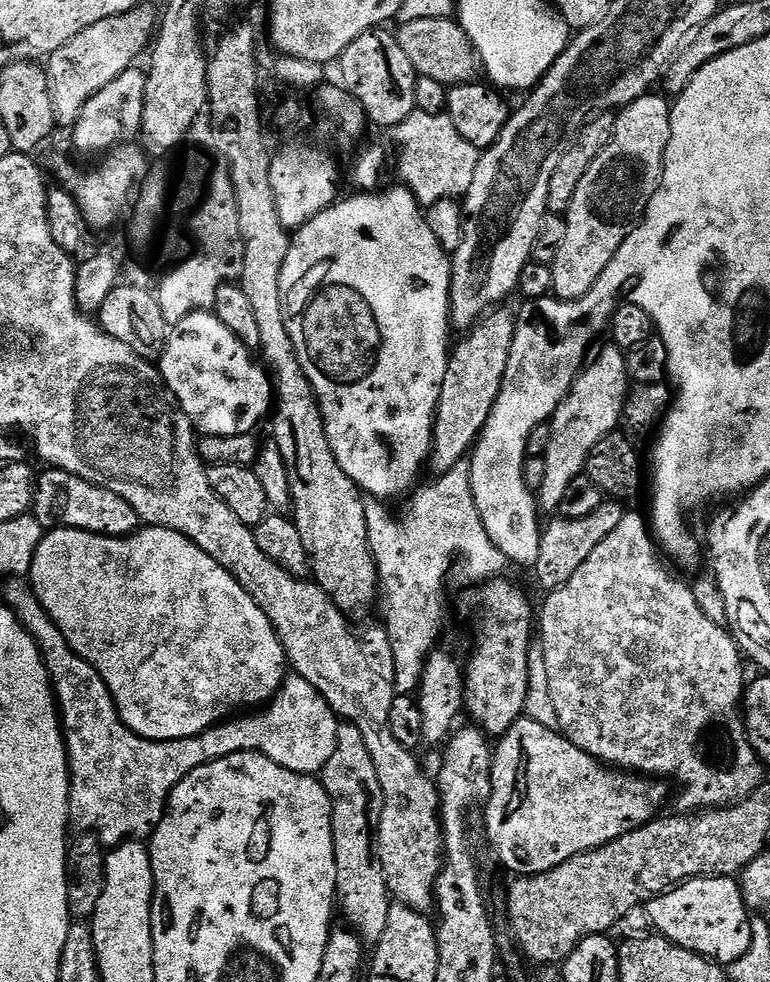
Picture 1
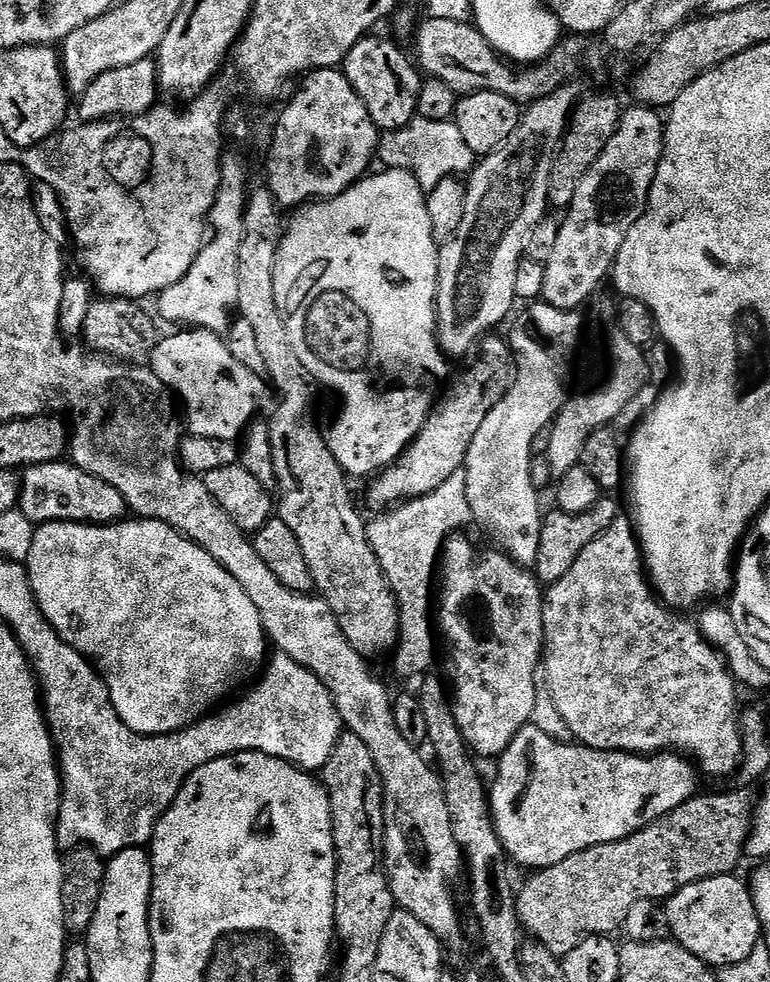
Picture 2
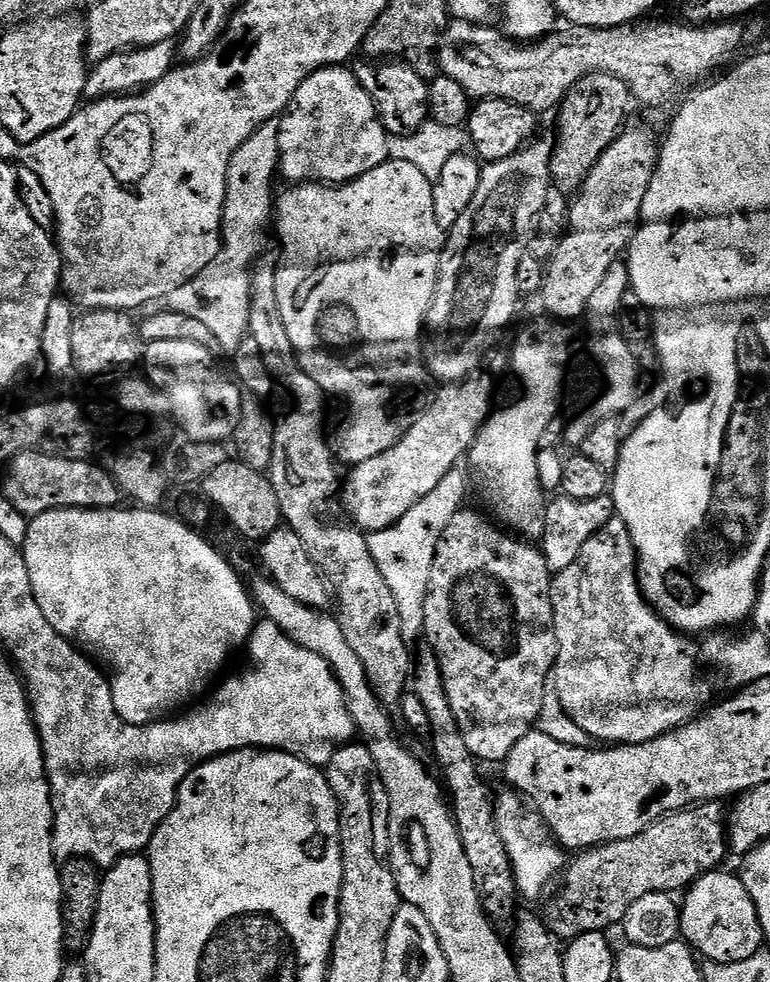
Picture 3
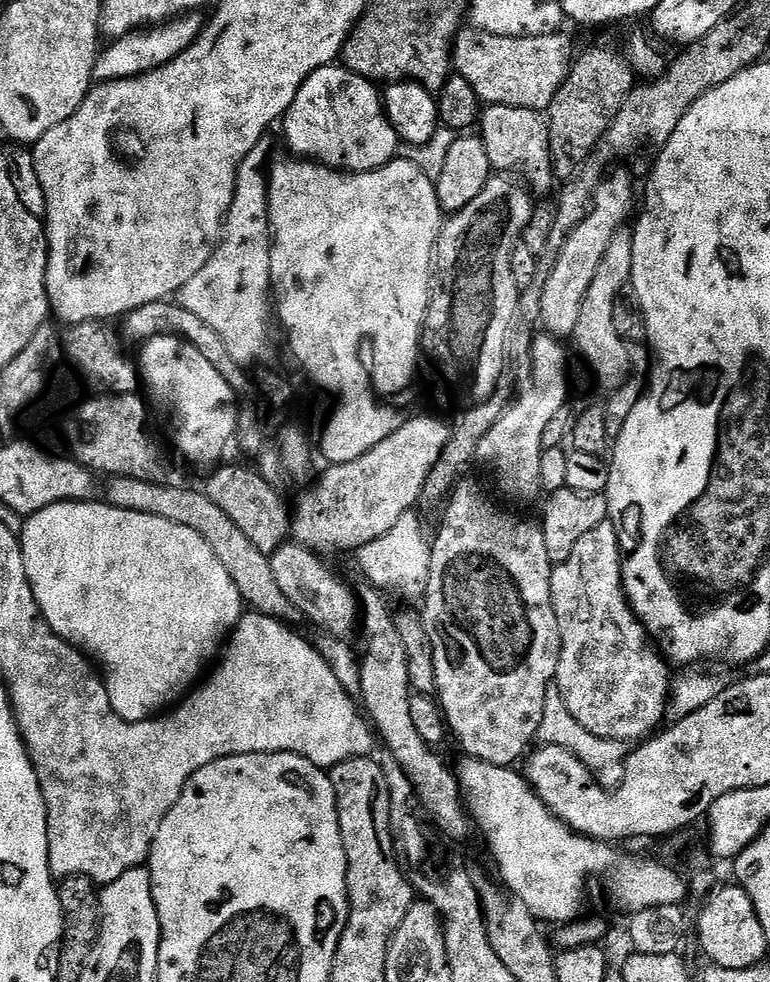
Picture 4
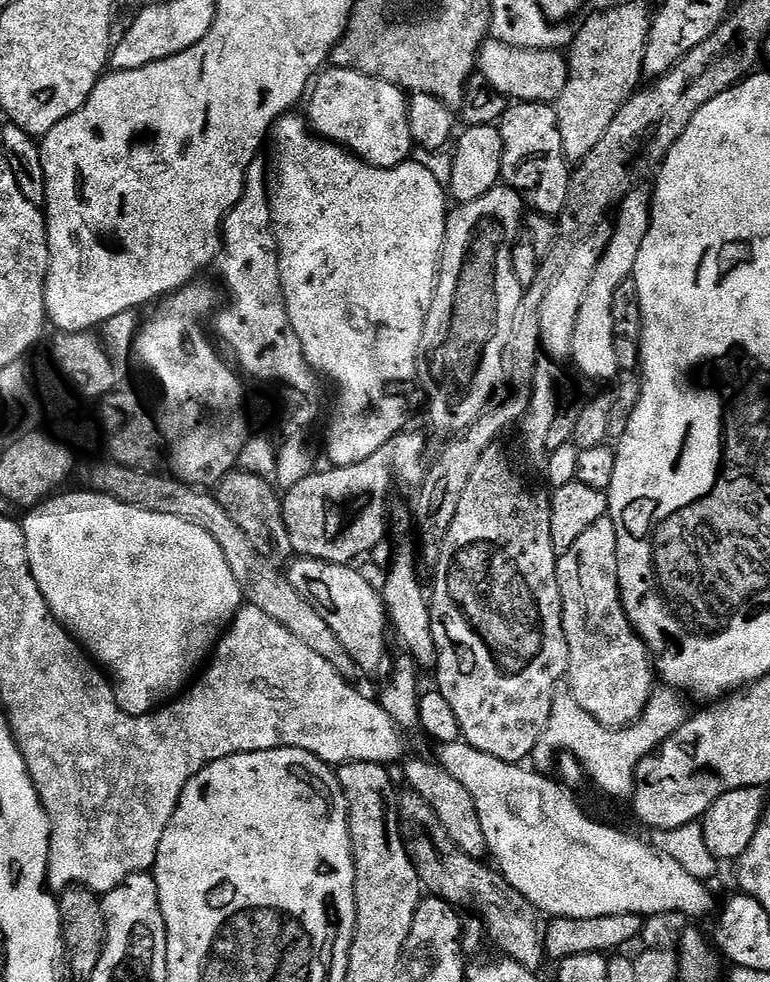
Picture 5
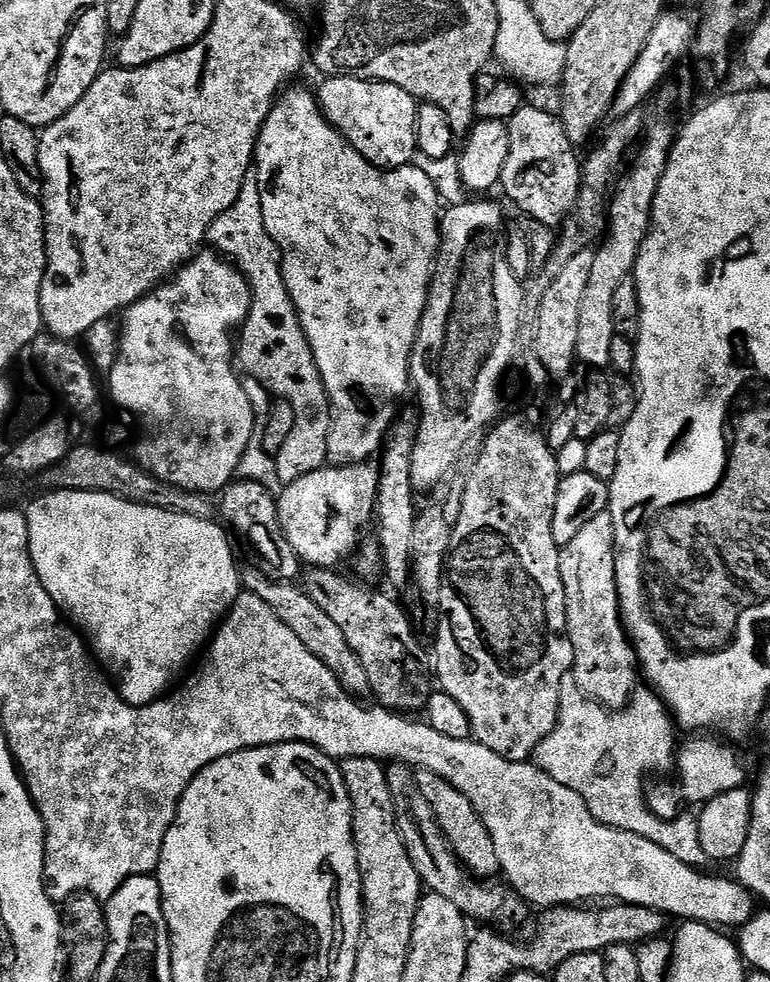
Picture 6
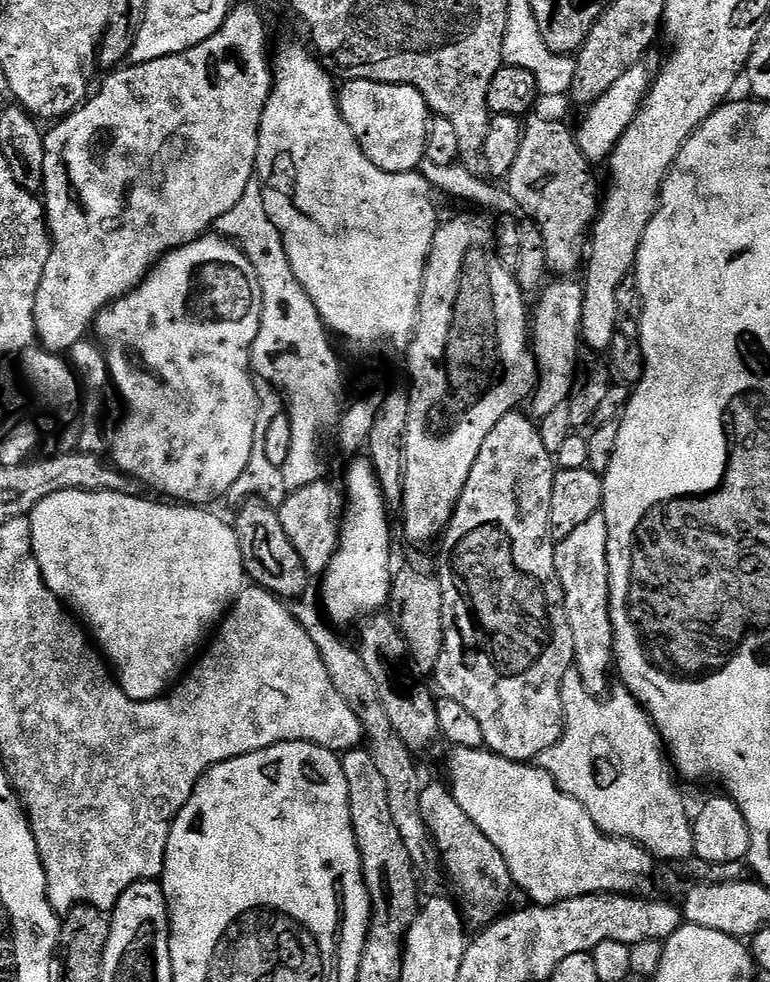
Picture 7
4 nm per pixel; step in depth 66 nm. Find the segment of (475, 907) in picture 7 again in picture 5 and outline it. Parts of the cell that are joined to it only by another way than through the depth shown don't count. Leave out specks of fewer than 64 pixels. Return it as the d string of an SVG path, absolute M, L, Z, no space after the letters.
M435 759L432 760L412 760L404 768L404 776L408 779L407 787L416 792L426 802L430 802L430 810L438 814L438 822L446 826L446 834L454 838L458 850L462 854L470 854L470 858L484 860L489 855L486 834L482 831L482 818L478 818L478 806L474 806L474 798L470 798L470 790L454 778Z

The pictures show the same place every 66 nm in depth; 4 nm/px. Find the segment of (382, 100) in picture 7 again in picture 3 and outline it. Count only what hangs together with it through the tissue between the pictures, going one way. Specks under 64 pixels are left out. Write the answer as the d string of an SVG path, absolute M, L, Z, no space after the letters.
M333 66L330 68L319 68L317 72L312 72L305 80L300 83L298 90L294 94L292 101L288 103L282 115L279 117L281 122L281 130L278 132L278 150L280 151L279 175L285 176L288 182L315 182L318 184L345 184L359 176L367 176L377 170L383 169L389 163L390 157L388 153L389 135L384 129L384 123L380 120L378 110L374 106L374 98L370 98L370 94L366 94L366 90L362 86L362 82L358 82L355 71L348 66Z

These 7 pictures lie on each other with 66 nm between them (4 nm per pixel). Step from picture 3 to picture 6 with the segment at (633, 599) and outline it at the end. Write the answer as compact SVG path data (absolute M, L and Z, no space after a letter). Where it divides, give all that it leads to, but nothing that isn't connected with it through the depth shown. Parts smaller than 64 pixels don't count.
M607 510L599 512L599 514L597 514L583 530L578 534L574 534L574 538L570 538L568 544L561 547L560 577L562 578L562 586L566 590L566 622L568 623L568 637L574 646L574 662L572 663L571 675L575 676L576 684L584 691L585 696L587 696L589 700L599 704L600 707L609 710L625 708L634 696L632 691L636 688L636 676L638 680L638 661L636 653L632 649L632 642L628 639L627 632L624 631L624 622L620 618L620 599L618 598L618 590L616 589L616 543L614 542L614 526L612 525L612 515L607 512Z

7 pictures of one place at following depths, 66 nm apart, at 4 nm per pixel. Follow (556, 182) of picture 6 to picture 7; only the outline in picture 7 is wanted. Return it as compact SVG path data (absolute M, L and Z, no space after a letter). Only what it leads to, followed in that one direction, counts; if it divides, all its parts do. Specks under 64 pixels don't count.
M535 116L523 125L521 145L518 146L514 164L507 172L506 187L518 202L523 215L535 224L536 229L542 234L542 246L546 246L549 273L564 278L575 273L572 271L579 264L581 267L586 256L586 237L598 215L596 176L592 173L595 172L593 165L589 164L588 159L582 154L571 127L567 128L560 120L547 120L544 116Z

